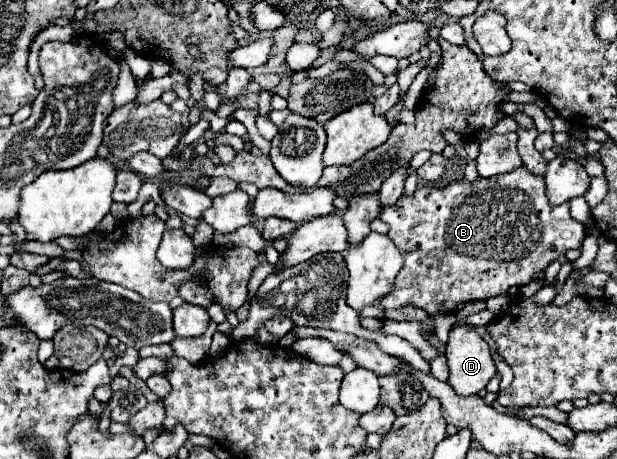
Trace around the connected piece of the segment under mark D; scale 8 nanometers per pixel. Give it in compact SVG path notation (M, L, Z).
M462 319L462 325L454 325L454 327L452 327L444 355L446 355L448 367L450 367L448 383L450 383L452 389L454 389L458 395L462 395L462 397L478 395L478 393L488 385L488 381L496 375L496 365L494 365L494 361L492 361L488 343L476 333L474 327L466 325L464 319Z

